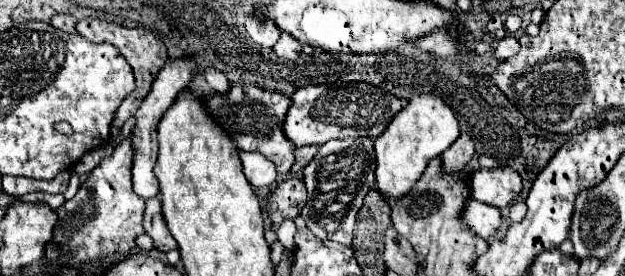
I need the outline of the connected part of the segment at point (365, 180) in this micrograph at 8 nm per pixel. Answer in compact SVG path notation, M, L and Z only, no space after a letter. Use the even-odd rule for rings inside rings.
M359 137L359 139L343 139L343 141L327 141L325 145L319 147L317 157L305 167L303 179L307 185L307 205L303 207L301 217L307 221L307 229L319 237L319 239L331 239L337 243L343 243L351 247L353 241L353 225L355 225L355 215L359 213L367 193L375 189L375 149L373 149L373 139L371 137Z

